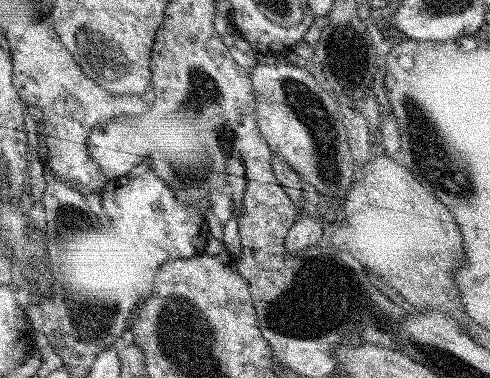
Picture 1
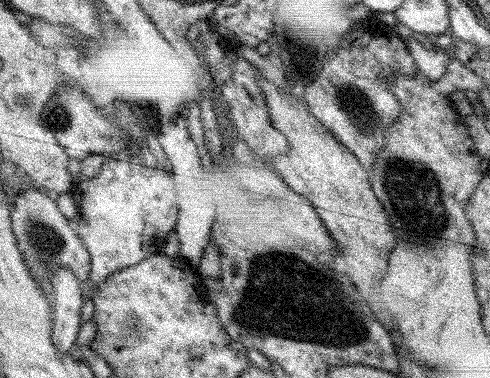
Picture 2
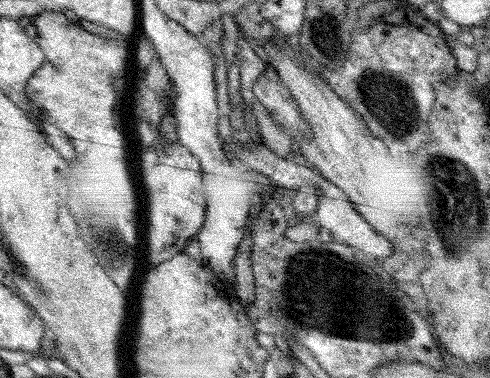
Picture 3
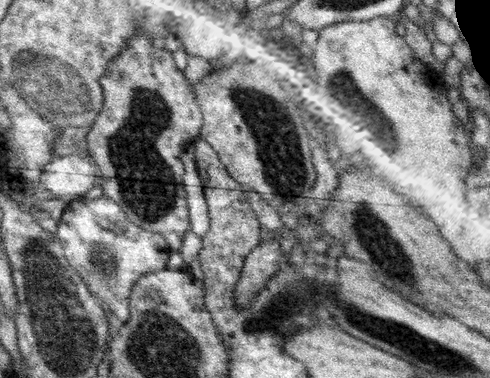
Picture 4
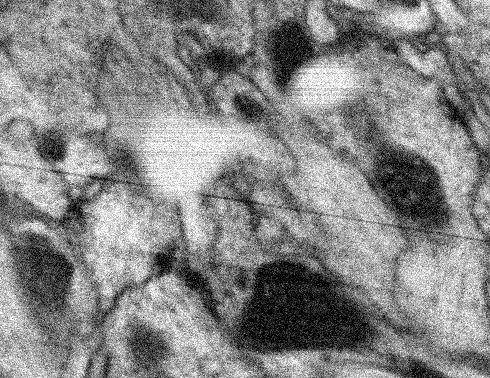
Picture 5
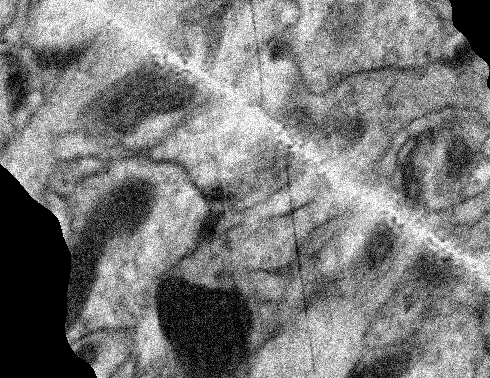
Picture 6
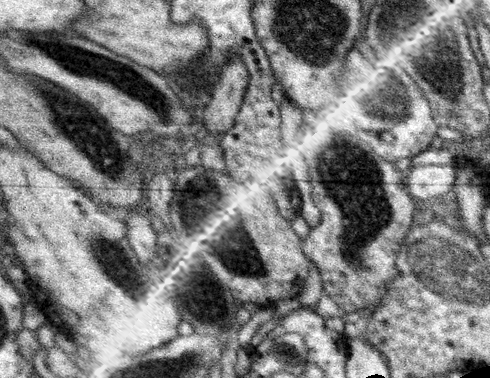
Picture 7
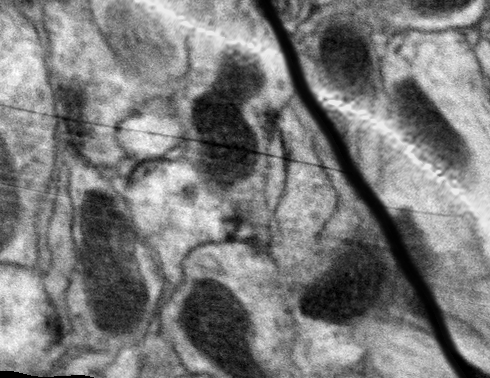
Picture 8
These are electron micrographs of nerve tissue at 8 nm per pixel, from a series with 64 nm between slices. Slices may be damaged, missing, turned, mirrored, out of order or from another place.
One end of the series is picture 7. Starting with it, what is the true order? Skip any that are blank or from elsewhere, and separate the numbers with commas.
7, 4, 8, 1, 6, 5, 2, 3

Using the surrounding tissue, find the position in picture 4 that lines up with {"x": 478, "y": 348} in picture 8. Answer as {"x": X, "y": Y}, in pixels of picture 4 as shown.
{"x": 453, "y": 331}

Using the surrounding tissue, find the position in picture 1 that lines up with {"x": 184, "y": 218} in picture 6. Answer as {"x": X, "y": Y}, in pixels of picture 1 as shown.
{"x": 215, "y": 280}

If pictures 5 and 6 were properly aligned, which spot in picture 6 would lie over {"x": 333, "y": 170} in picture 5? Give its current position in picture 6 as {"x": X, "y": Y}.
{"x": 354, "y": 330}

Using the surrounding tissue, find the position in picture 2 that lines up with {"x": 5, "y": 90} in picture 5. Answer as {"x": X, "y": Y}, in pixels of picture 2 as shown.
{"x": 13, "y": 60}

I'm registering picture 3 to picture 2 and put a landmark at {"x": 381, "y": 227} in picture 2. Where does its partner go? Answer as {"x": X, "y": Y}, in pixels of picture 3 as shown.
{"x": 417, "y": 220}

